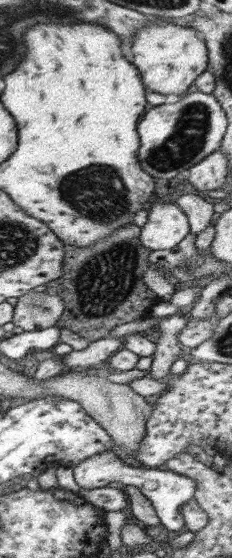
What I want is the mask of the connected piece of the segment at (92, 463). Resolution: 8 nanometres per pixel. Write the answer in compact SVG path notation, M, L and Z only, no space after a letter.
M103 450L100 454L91 456L83 463L73 467L73 477L76 485L83 490L93 490L93 488L101 488L101 486L108 486L113 483L118 483L120 486L135 486L147 500L151 501L160 525L163 525L167 531L180 530L184 525L180 510L189 499L193 498L195 482L191 478L174 474L164 468L144 469L132 462L126 465L121 454L117 451L111 451Z

